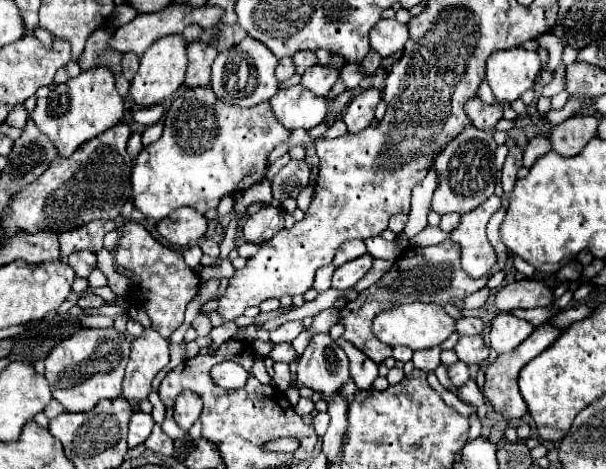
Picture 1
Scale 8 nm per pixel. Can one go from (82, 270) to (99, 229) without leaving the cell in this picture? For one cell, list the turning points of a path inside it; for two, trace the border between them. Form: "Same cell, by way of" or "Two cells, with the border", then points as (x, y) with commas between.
Two cells, with the border (66, 261), (67, 258), (71, 254), (74, 254), (76, 251), (88, 250), (92, 253), (97, 254)

